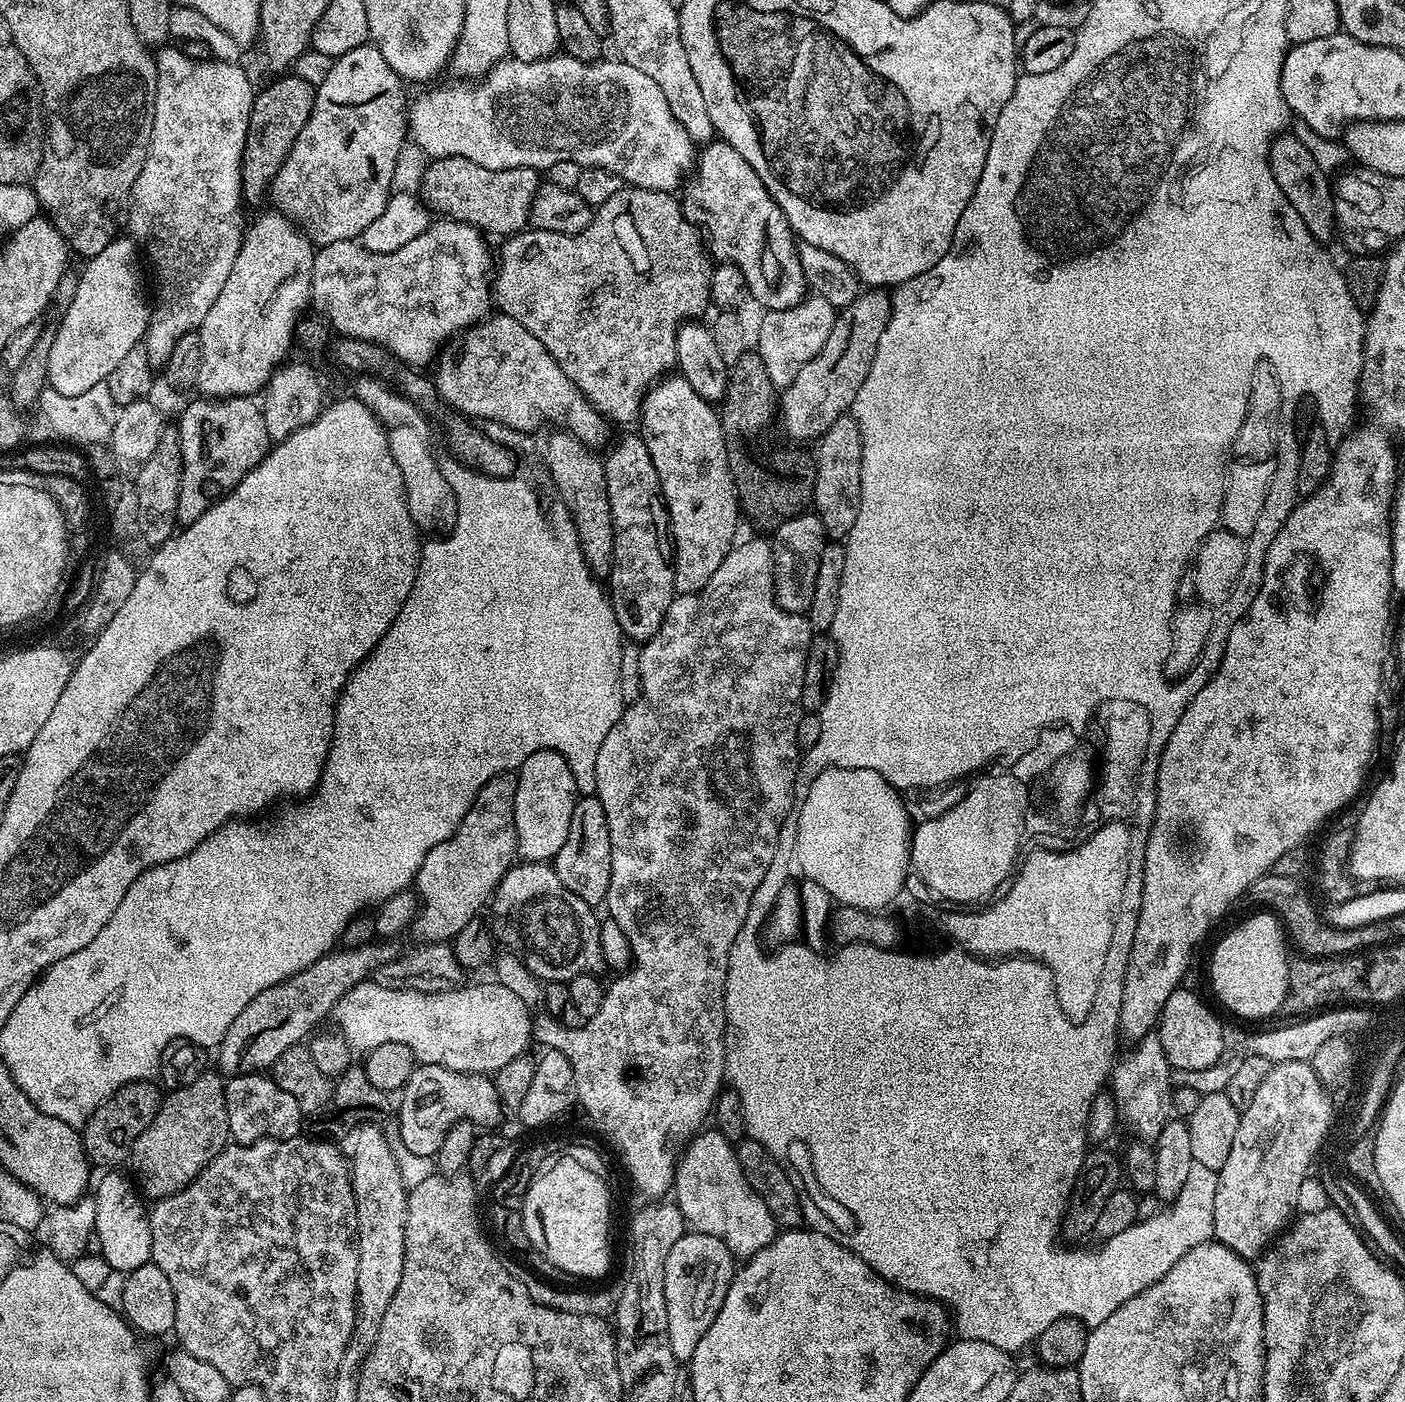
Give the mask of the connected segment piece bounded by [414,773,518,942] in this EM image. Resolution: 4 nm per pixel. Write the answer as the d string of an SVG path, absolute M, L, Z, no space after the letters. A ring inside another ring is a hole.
M513 773L496 775L482 786L476 803L462 818L458 830L446 842L438 842L426 858L422 858L422 866L418 870L414 881L414 891L422 907L417 911L414 921L414 931L424 942L448 942L466 926L466 922L477 919L480 907L489 903L490 897L500 883L513 867L517 859L516 851L516 827L514 826L514 794L517 790L516 776Z

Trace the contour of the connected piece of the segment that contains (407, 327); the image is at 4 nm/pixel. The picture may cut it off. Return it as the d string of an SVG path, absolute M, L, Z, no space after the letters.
M440 218L437 221L437 224L429 223L418 238L406 242L402 250L390 254L368 252L356 240L330 242L315 249L310 304L321 312L319 315L333 333L352 336L355 340L371 340L379 347L381 344L393 352L388 351L399 363L424 370L453 336L480 323L493 311L490 277L494 272L494 252L488 249L485 233L461 220Z

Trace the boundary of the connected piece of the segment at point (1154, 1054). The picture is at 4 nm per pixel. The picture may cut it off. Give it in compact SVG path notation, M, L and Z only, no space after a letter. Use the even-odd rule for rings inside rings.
M1149 1034L1131 1045L1132 1049L1124 1057L1117 1059L1110 1073L1110 1095L1116 1103L1116 1115L1128 1123L1133 1137L1154 1138L1162 1126L1173 1115L1172 1074L1168 1059L1164 1057L1159 1035Z

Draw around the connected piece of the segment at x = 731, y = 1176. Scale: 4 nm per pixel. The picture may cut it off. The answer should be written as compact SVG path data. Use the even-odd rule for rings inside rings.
M701 1130L683 1145L676 1162L676 1178L674 1181L674 1203L684 1216L684 1223L693 1232L710 1234L718 1238L736 1258L747 1258L758 1254L778 1234L778 1225L770 1210L766 1210L766 1202L750 1190L750 1182L742 1174L742 1166L736 1157L733 1141L727 1140L721 1132Z

